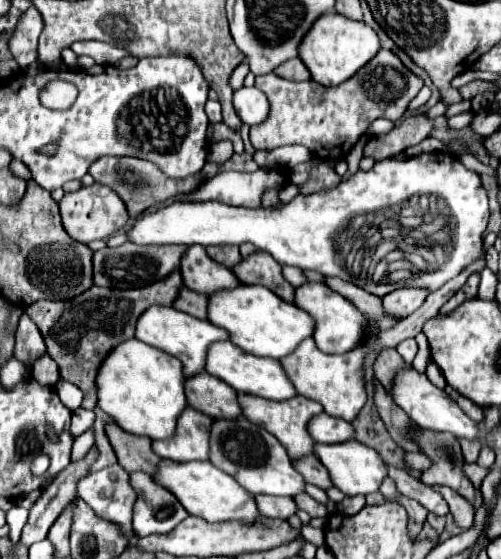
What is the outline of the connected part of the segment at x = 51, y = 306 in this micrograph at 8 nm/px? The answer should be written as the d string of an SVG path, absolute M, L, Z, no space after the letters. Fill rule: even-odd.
M172 272L166 280L158 280L156 284L134 288L134 290L112 290L92 286L84 294L72 300L38 300L30 304L24 312L34 320L38 330L42 332L44 344L48 348L50 358L58 364L60 376L72 384L76 384L84 392L82 408L96 408L96 372L104 356L122 340L134 338L134 328L138 316L152 304L172 306L182 288L180 272Z

